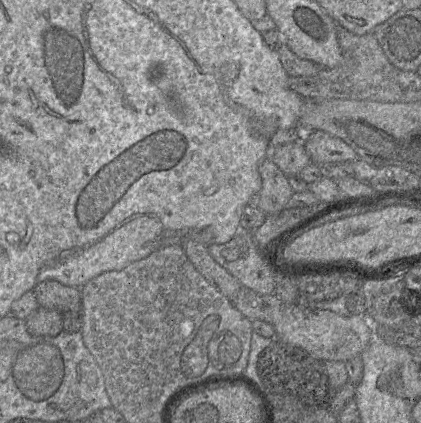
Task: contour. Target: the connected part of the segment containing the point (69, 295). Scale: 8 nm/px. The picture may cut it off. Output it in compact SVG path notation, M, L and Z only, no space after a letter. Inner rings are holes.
M46 280L37 284L34 293L39 306L65 312L81 305L81 290L77 287L65 286L55 280Z

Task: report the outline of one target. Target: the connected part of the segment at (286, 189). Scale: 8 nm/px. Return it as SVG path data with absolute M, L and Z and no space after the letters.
M270 158L259 165L262 180L261 190L254 195L251 203L265 214L282 211L294 193L287 176Z

